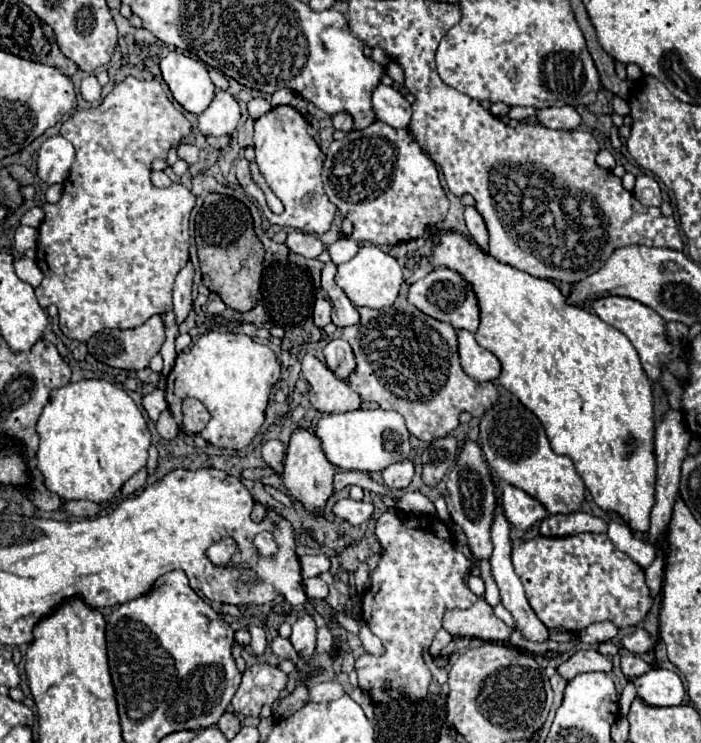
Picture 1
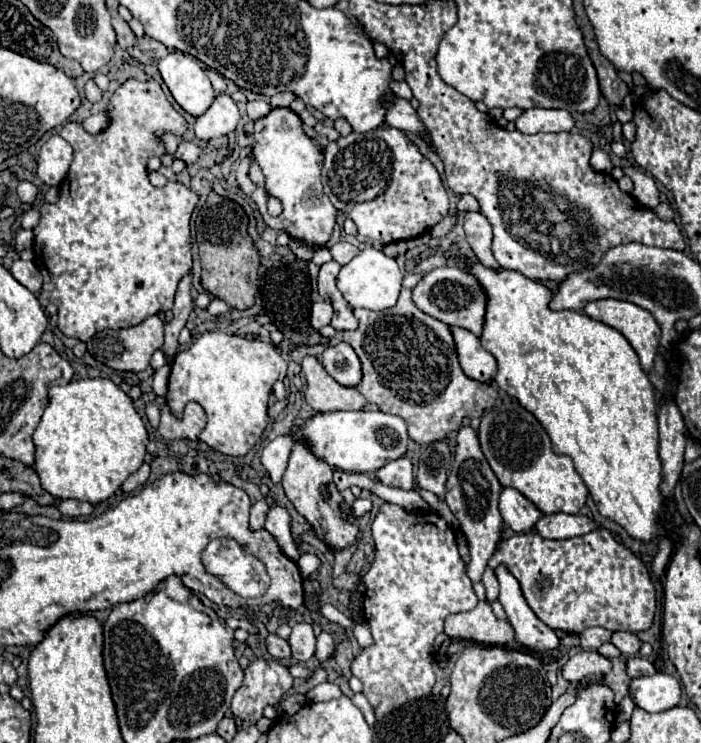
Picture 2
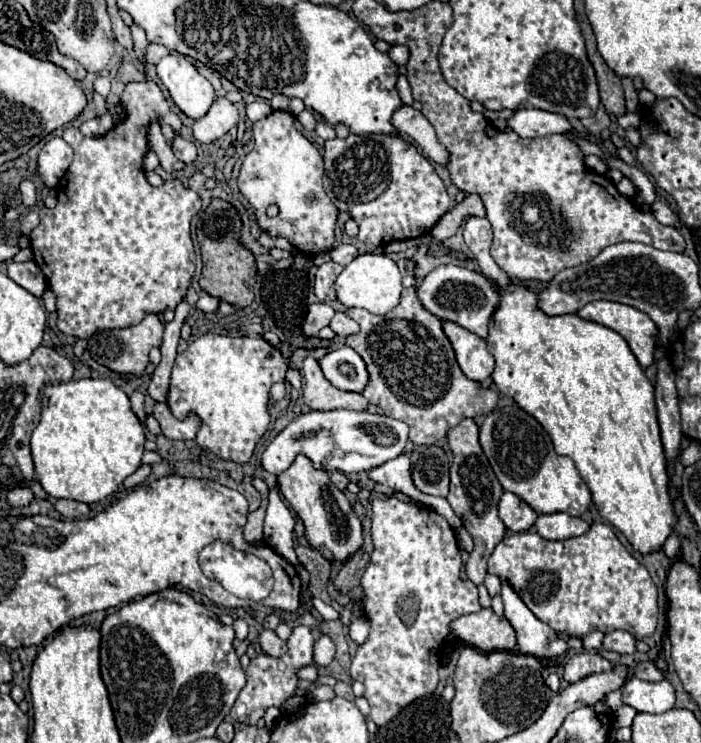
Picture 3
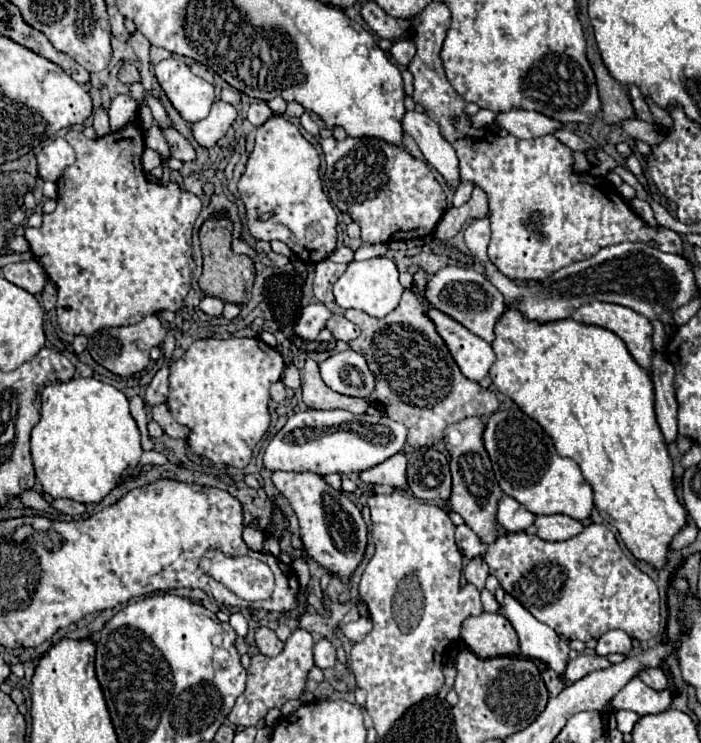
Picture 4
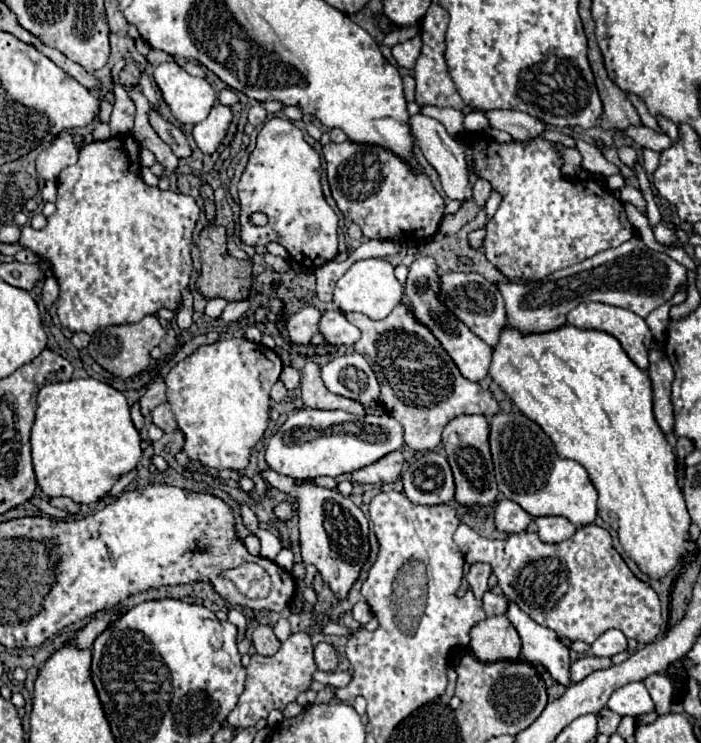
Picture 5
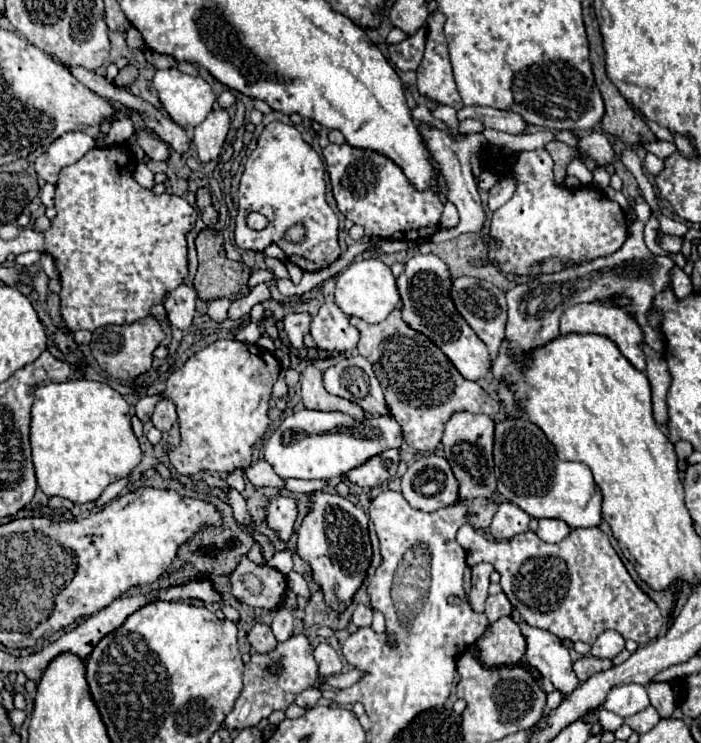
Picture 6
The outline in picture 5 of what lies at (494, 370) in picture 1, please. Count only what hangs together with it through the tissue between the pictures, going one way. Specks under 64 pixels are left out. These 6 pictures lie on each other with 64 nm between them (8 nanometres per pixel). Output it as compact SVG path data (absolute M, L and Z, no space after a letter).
M428 256L424 258L418 258L414 260L414 264L410 266L410 274L408 274L408 280L404 284L404 298L408 298L416 318L428 326L434 336L440 340L440 344L444 346L444 350L448 352L448 356L456 362L458 370L462 372L464 378L472 380L472 382L480 382L486 374L488 374L488 368L490 368L490 362L492 362L492 348L480 340L474 332L470 332L470 328L460 322L440 300L438 300L438 274L436 274L436 262Z

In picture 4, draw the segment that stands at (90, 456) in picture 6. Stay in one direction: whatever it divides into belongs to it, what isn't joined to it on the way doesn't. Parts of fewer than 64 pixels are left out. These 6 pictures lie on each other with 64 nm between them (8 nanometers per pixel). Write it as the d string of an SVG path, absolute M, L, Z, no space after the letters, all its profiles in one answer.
M74 378L70 382L50 384L42 390L40 398L40 422L32 430L32 460L42 490L52 498L72 498L82 504L100 502L112 488L116 488L128 468L132 472L138 466L142 456L140 430L130 416L128 398L114 386L96 378Z

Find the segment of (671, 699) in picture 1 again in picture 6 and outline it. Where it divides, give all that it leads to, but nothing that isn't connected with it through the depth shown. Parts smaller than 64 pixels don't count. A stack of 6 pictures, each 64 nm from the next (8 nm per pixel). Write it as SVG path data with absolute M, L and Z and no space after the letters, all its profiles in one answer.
M624 684L624 686L612 688L610 694L606 696L606 702L602 704L602 708L610 710L622 718L634 716L648 706L650 706L650 700L648 700L646 688L642 684Z

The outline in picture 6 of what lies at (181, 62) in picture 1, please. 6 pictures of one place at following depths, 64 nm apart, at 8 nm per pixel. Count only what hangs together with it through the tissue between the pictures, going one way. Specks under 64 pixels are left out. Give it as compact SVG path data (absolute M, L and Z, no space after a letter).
M178 68L156 70L154 88L170 118L180 126L198 126L212 110L216 96L200 76L188 76Z

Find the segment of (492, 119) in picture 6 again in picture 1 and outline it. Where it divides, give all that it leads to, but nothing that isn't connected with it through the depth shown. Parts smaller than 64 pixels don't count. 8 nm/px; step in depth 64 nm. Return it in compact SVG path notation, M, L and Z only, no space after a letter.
M560 106L560 108L544 108L536 114L538 122L556 128L556 130L574 130L582 124L582 116L572 106Z

